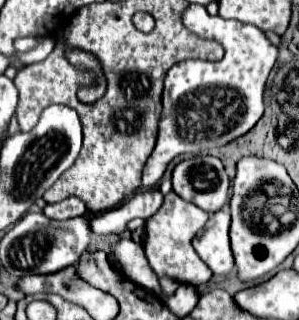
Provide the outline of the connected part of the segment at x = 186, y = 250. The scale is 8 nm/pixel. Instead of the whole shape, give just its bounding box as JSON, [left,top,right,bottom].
[144,191,212,287]

